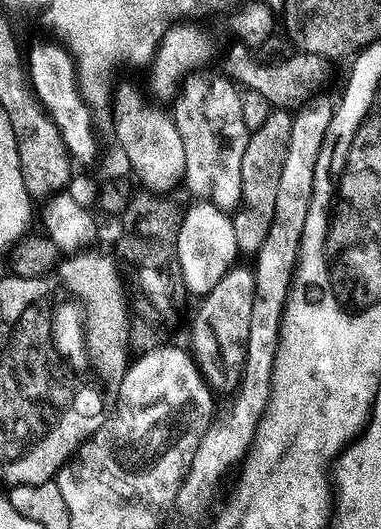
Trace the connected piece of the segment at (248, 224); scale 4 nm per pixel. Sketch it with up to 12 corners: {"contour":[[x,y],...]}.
{"contour":[[271,110],[246,137],[236,246],[264,242],[288,154],[289,111]]}

